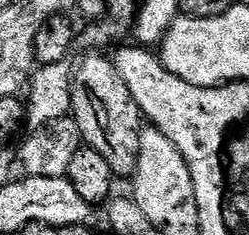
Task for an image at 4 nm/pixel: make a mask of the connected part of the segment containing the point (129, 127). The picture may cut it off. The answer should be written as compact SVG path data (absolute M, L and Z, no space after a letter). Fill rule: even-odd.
M88 53L81 61L80 68L77 71L75 68L74 78L70 83L72 89L70 115L78 125L81 140L102 155L114 175L131 177L136 174L138 165L142 116L126 81L122 81L122 73L118 73L115 62L104 55L107 54Z

